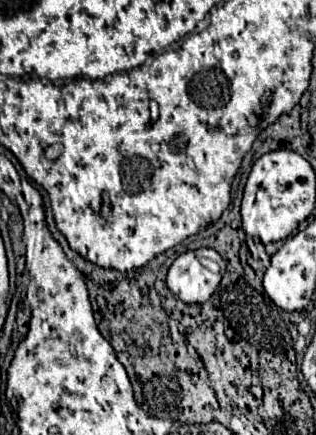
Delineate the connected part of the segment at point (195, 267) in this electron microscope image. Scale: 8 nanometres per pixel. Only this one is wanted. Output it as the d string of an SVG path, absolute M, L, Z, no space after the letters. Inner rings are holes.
M199 249L199 251L187 251L187 253L179 255L173 261L173 265L169 267L167 287L183 303L195 305L195 303L209 301L223 279L221 273L213 273L207 267L203 267L199 261L201 257L207 257L207 259L213 259L217 263L225 265L217 251ZM199 253L203 253L203 255L199 255Z

